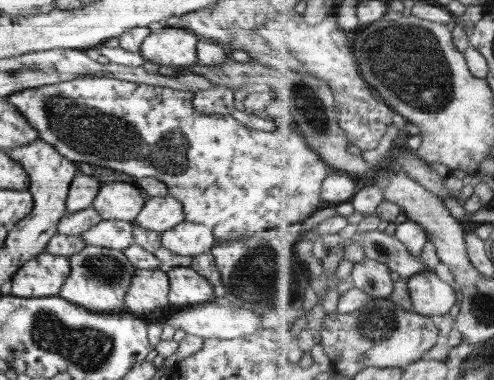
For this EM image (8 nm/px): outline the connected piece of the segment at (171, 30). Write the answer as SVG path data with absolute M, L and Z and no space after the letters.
M163 27L149 33L140 48L140 56L155 65L189 68L198 65L196 47L199 36L185 28Z

